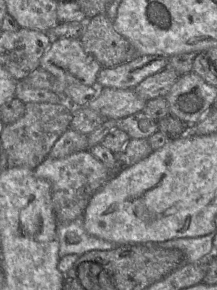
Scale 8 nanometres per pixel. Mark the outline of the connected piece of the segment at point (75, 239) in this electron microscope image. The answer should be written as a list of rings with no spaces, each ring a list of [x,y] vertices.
[[[84,216],[69,223],[59,223],[59,257],[68,254],[82,255],[91,250],[112,249],[117,245],[90,235],[84,228]]]

